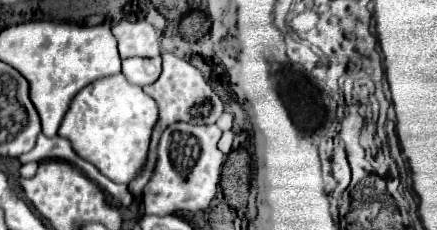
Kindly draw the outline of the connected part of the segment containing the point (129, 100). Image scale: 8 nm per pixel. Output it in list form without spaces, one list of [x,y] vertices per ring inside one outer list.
[[[118,73],[90,83],[72,99],[58,135],[66,137],[74,151],[82,155],[82,159],[94,163],[102,175],[128,185],[134,181],[138,171],[142,171],[142,163],[146,163],[150,135],[156,121],[156,101],[146,95],[140,85],[132,85],[122,73]]]

